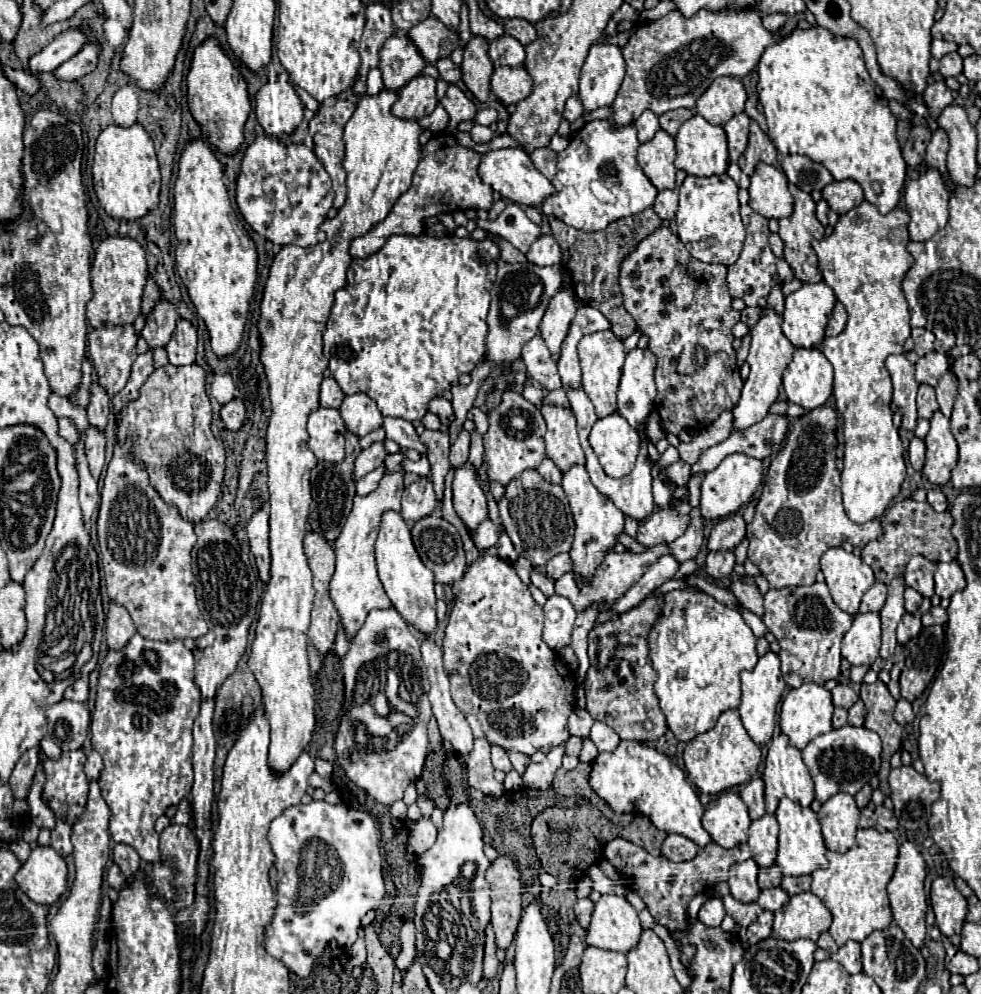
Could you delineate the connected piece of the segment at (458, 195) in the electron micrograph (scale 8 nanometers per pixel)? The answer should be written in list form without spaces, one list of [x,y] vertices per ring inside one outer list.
[[[440,131],[430,137],[430,141],[422,147],[420,163],[414,171],[412,185],[406,193],[390,209],[388,217],[382,223],[376,223],[366,235],[356,237],[350,243],[352,257],[370,257],[376,253],[390,235],[422,235],[424,221],[438,213],[454,213],[466,209],[484,209],[490,211],[494,205],[492,187],[478,179],[478,163],[482,161],[482,153],[462,147],[450,131]]]

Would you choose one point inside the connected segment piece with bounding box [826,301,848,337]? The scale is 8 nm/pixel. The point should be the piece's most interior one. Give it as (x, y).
(836, 325)

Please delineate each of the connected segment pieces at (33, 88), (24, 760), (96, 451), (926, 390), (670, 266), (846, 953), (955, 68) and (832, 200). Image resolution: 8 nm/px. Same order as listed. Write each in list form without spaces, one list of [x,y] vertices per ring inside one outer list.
[[[1,64],[6,77],[13,82],[17,88],[32,95],[39,91],[41,84],[39,80],[24,70],[15,70],[5,64]]]
[[[32,747],[28,749],[16,763],[12,775],[10,775],[10,789],[14,793],[14,799],[26,799],[28,797],[28,791],[30,791],[30,783],[34,779],[34,771],[36,771],[36,765],[38,765],[38,747]]]
[[[88,425],[84,447],[86,447],[86,457],[88,457],[88,463],[90,463],[90,471],[98,479],[100,471],[102,471],[102,465],[104,465],[104,447],[106,447],[104,433],[98,427]]]
[[[920,385],[920,389],[918,389],[918,415],[924,419],[932,419],[934,411],[938,411],[934,389],[930,385]]]
[[[662,225],[648,235],[634,253],[630,253],[620,267],[620,289],[624,307],[634,317],[638,329],[650,337],[650,351],[658,357],[656,365],[656,409],[666,433],[678,435],[682,429],[698,433],[712,425],[722,411],[732,409],[740,399],[742,379],[736,365],[736,351],[732,349],[732,325],[740,321],[740,313],[732,309],[732,297],[726,287],[726,267],[706,265],[694,259],[682,241]]]
[[[846,941],[836,955],[832,955],[834,961],[838,961],[850,975],[860,973],[862,971],[862,963],[860,963],[860,943],[856,941]]]
[[[948,53],[940,59],[942,77],[958,77],[962,73],[962,57],[958,53]]]
[[[850,179],[830,183],[828,187],[822,189],[822,195],[824,195],[826,203],[830,205],[830,209],[838,215],[844,215],[846,211],[858,207],[864,201],[862,187]]]

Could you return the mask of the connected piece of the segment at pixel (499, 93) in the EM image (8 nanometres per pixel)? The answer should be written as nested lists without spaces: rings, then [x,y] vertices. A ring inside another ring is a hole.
[[[498,67],[490,81],[492,93],[508,107],[532,93],[532,79],[524,67]]]

